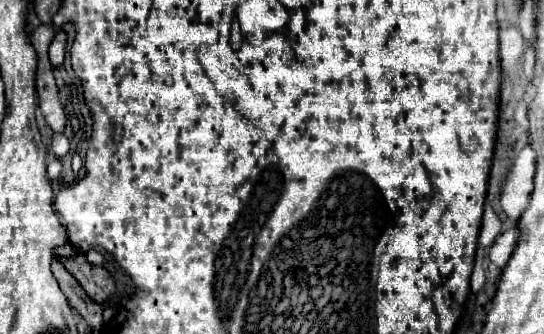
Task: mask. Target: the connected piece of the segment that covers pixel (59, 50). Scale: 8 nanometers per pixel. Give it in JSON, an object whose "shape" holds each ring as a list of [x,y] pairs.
{"shape":[[[58,32],[50,44],[50,62],[52,66],[60,66],[64,60],[64,48],[66,48],[66,32]]]}

